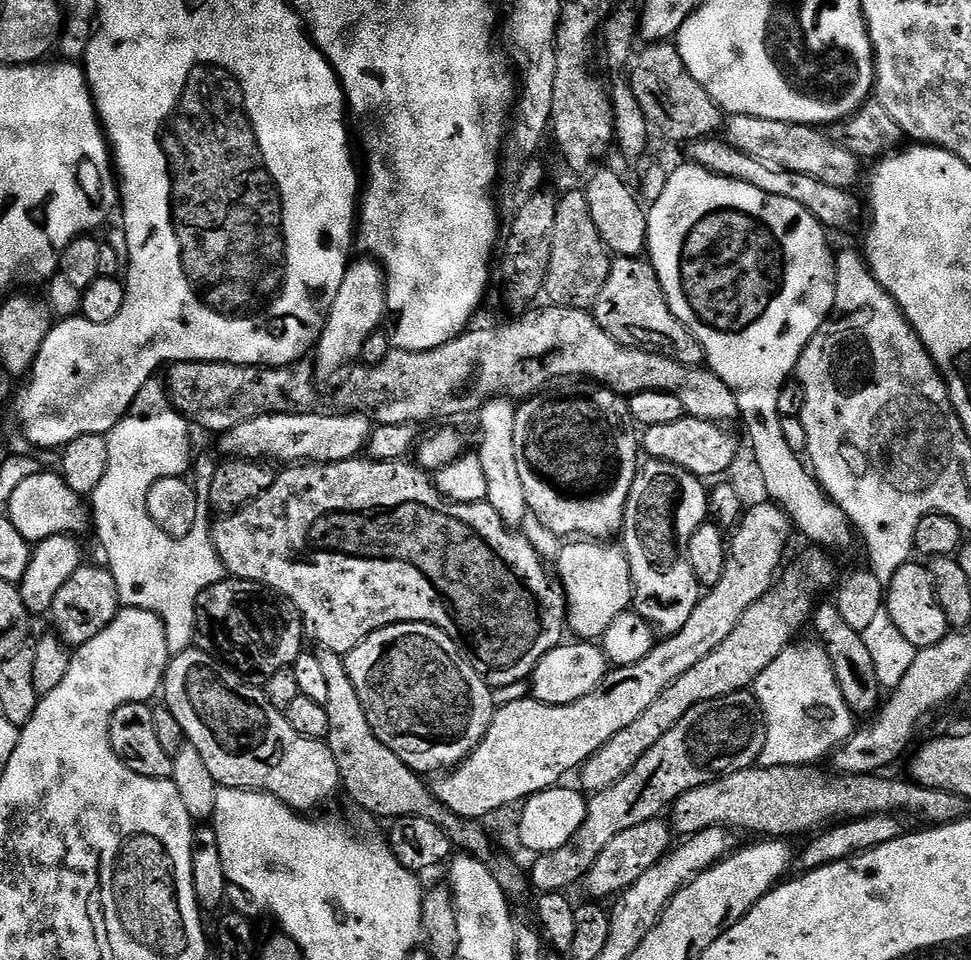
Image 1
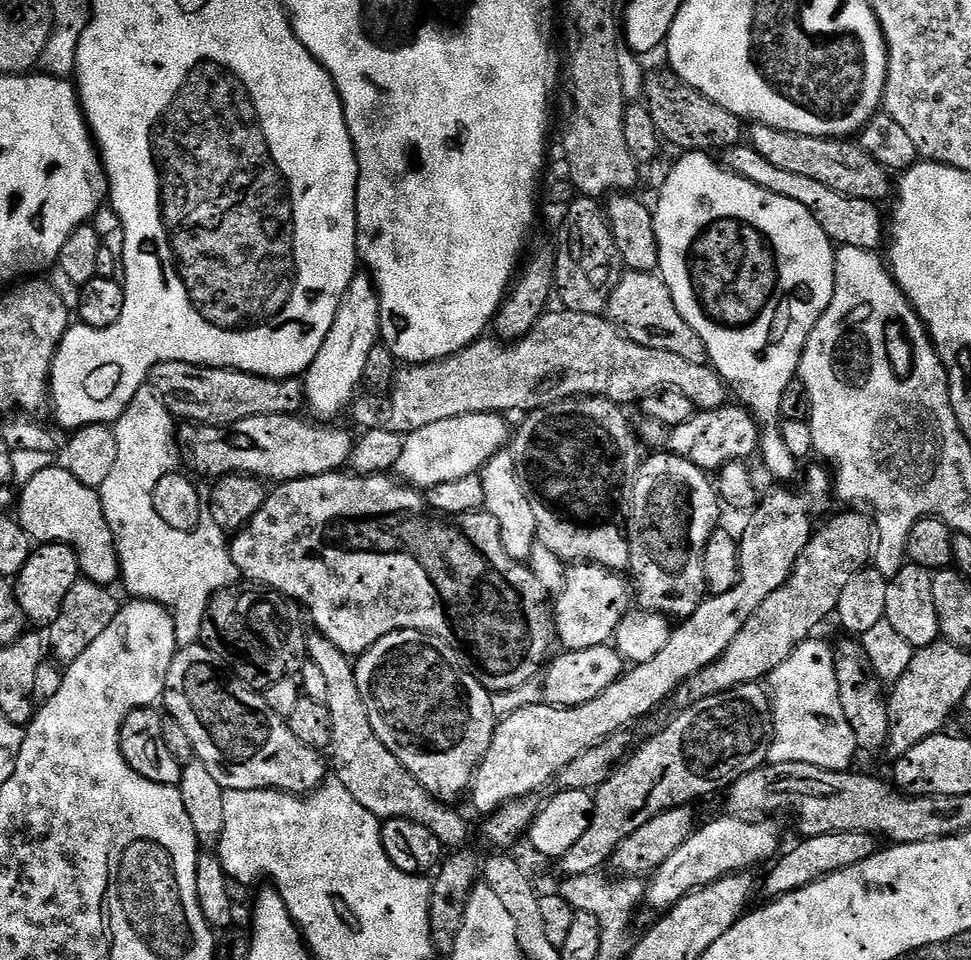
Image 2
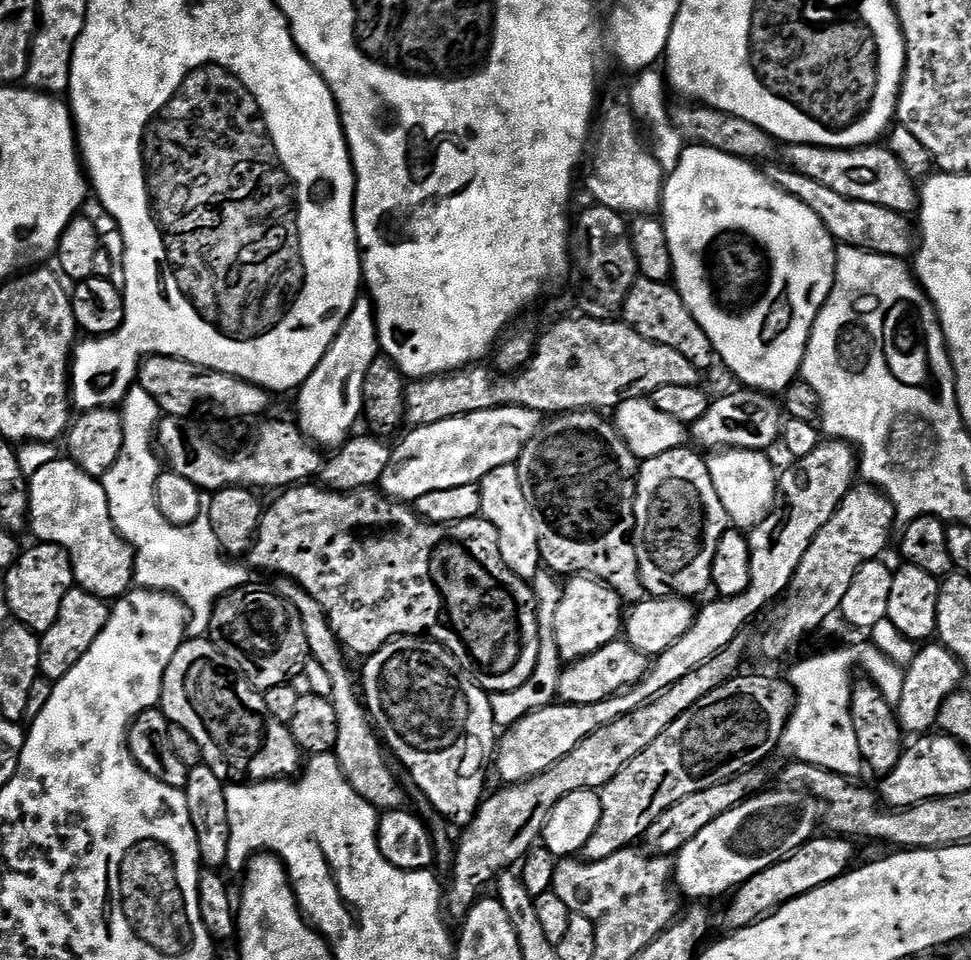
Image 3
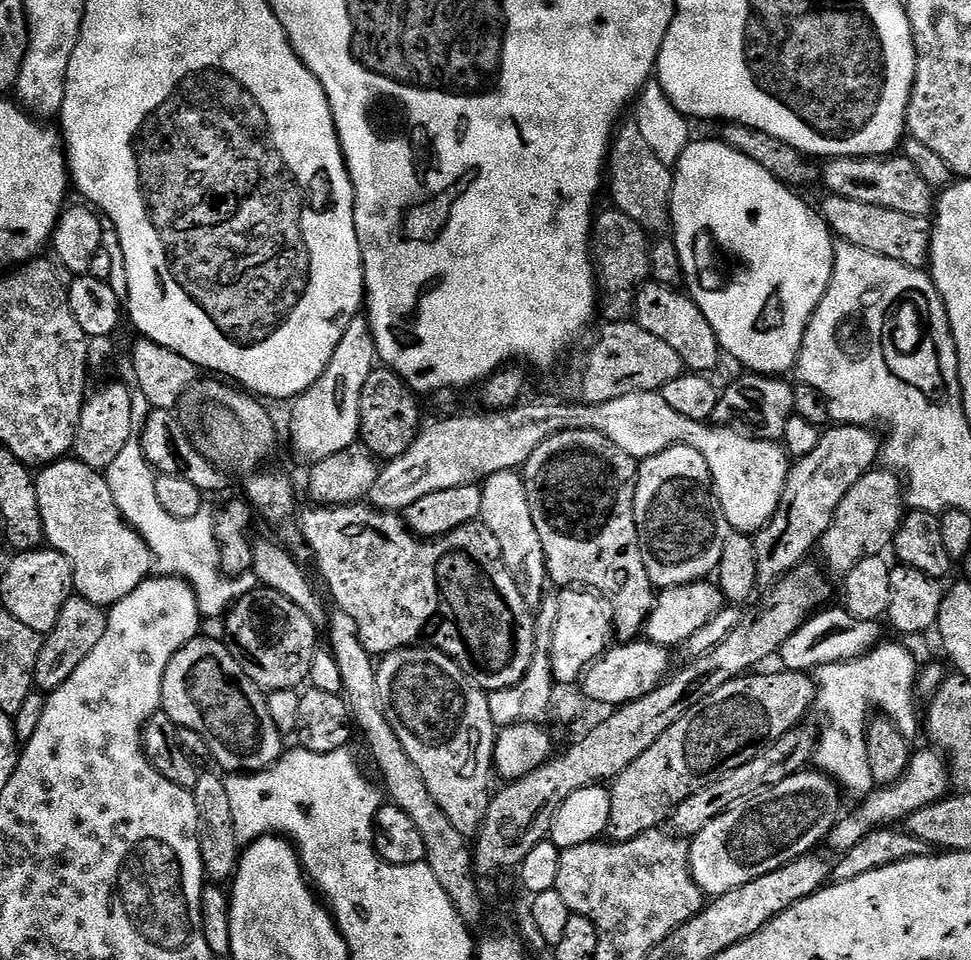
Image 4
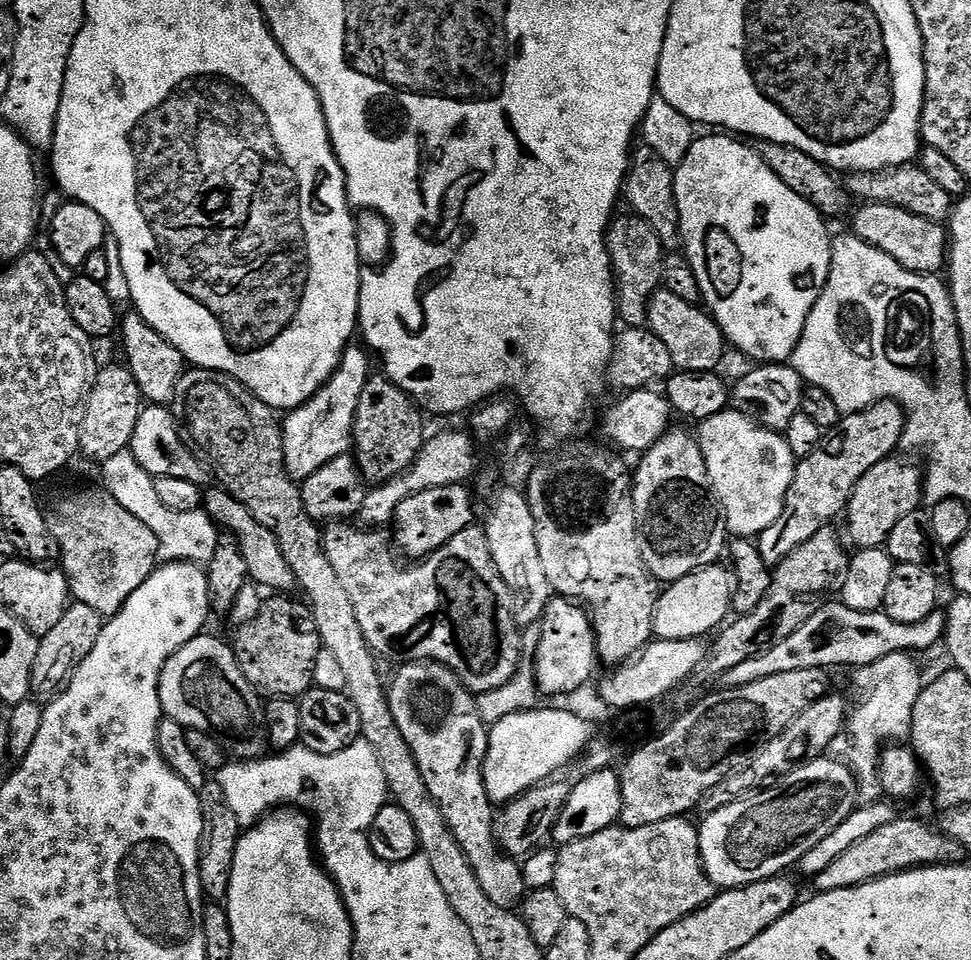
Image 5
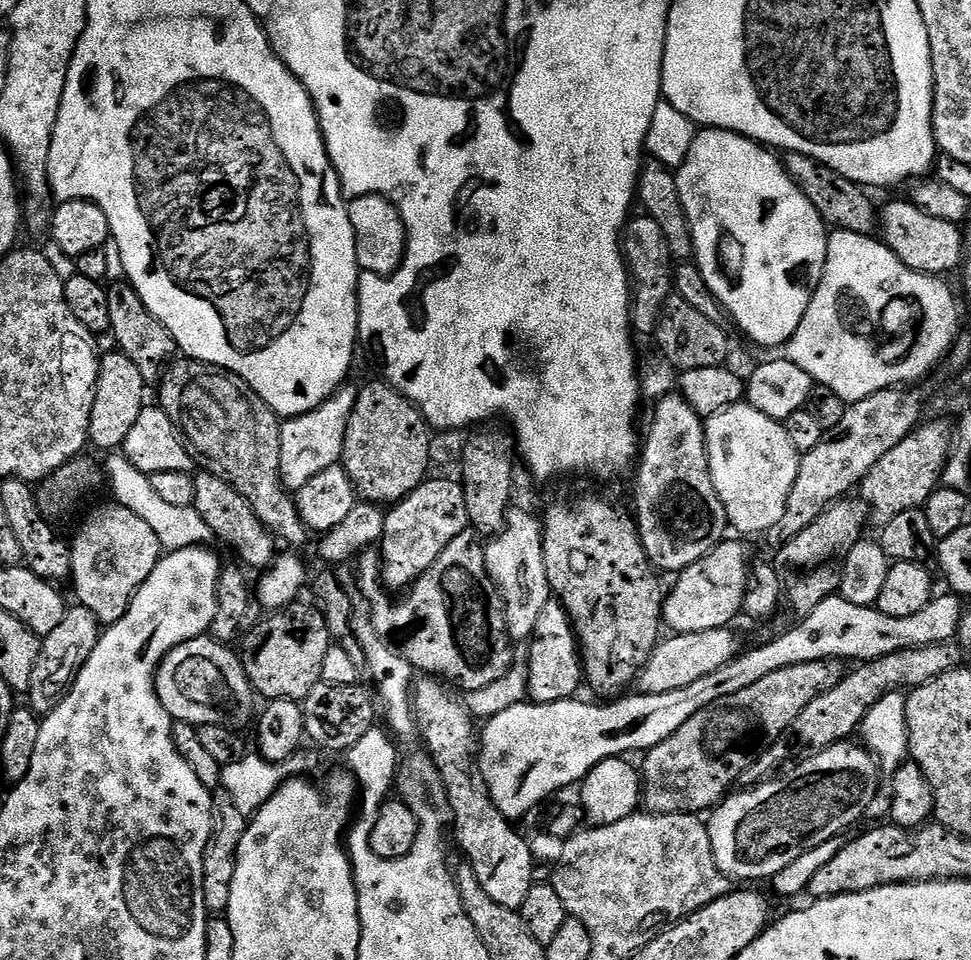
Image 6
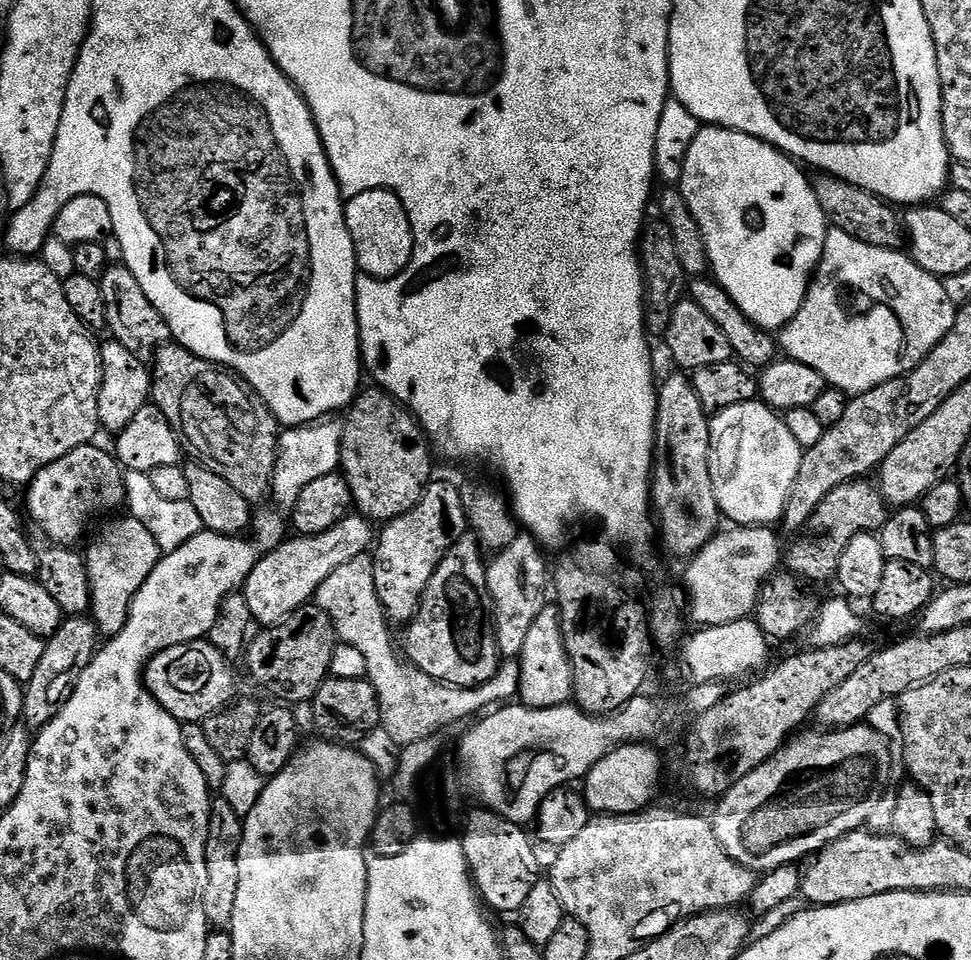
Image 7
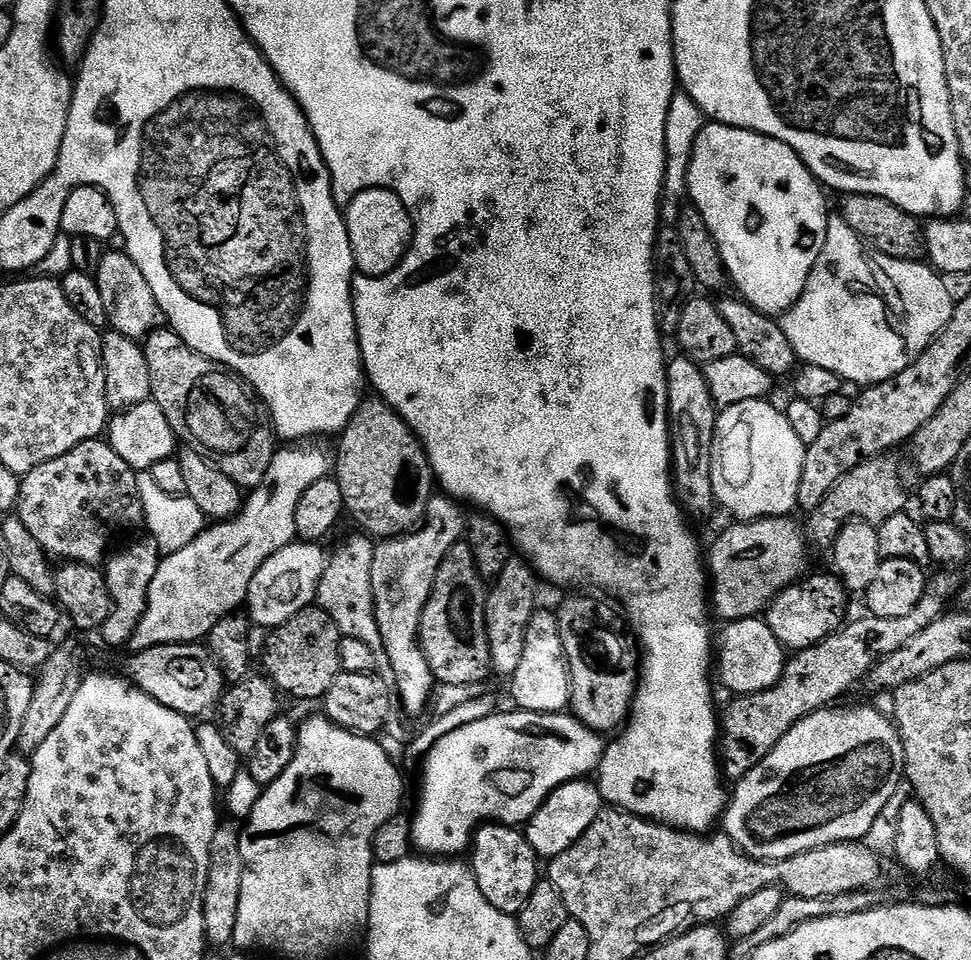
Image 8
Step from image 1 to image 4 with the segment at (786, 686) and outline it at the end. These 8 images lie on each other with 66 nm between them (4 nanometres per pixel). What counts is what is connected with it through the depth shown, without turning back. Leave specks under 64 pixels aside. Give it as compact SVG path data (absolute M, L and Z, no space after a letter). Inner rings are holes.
M892 644L888 652L867 652L856 660L841 664L827 664L817 668L816 703L824 715L824 729L819 729L814 764L819 771L835 778L845 789L848 788L863 798L877 787L870 770L870 758L866 754L866 721L871 708L880 708L889 720L895 720L901 728L911 730L916 724L916 677L918 664L912 661L912 652L900 644Z

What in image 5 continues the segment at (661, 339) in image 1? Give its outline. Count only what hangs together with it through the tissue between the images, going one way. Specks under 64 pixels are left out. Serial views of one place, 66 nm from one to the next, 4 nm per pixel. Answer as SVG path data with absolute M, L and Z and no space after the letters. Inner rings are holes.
M665 290L655 292L648 303L648 322L646 327L655 336L662 338L662 343L666 345L666 350L670 350L673 369L681 372L716 372L719 369L719 364L724 360L724 348L726 349L724 331L716 325L715 320L699 303L691 304Z

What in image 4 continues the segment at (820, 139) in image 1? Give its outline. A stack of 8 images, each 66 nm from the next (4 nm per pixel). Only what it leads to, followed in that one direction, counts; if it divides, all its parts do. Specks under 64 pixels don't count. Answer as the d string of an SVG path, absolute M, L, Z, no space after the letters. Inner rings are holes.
M903 154L891 156L838 156L823 161L818 176L833 196L850 198L853 202L866 202L866 206L886 206L886 210L898 210L898 214L914 214L914 218L931 217L934 212L934 190L922 174L914 167L914 162Z

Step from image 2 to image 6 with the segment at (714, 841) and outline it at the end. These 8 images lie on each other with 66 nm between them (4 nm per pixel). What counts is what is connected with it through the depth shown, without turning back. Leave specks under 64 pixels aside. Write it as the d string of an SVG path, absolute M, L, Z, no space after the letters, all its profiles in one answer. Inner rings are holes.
M856 742L813 752L788 773L769 778L754 788L733 791L716 805L707 826L714 862L718 862L724 876L733 881L767 881L782 866L790 866L794 858L806 854L806 850L847 833L851 824L863 818L876 796L880 768L877 757L867 747L852 743Z

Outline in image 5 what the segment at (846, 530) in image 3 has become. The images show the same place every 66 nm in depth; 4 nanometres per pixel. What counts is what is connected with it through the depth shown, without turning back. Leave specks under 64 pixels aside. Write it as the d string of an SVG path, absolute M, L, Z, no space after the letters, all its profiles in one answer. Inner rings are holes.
M900 455L887 456L882 462L878 462L878 466L870 466L870 470L862 474L858 486L854 486L846 509L846 540L851 547L853 544L853 549L884 548L890 538L890 530L894 530L896 523L921 507L924 500L925 469L921 461L919 464L908 456Z

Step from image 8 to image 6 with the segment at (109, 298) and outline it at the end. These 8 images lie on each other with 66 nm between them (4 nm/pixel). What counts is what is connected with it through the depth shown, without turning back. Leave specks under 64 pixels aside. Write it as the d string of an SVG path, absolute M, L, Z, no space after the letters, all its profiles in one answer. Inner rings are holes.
M121 282L121 284L111 285L108 288L110 298L110 333L111 339L116 339L115 347L138 366L142 373L145 385L156 386L164 379L165 371L170 361L177 355L178 349L170 330L146 310L142 298L132 289L131 284Z

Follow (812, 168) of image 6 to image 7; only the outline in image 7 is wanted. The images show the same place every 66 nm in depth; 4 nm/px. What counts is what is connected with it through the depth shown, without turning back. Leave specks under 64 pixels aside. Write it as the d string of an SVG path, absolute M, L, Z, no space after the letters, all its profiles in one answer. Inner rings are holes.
M820 174L817 177L812 180L812 189L818 198L818 206L822 206L822 214L831 227L846 230L846 234L850 234L850 238L858 238L858 242L866 242L870 246L897 250L905 247L904 225L897 209L888 201L875 196L870 190L862 190L836 176Z

